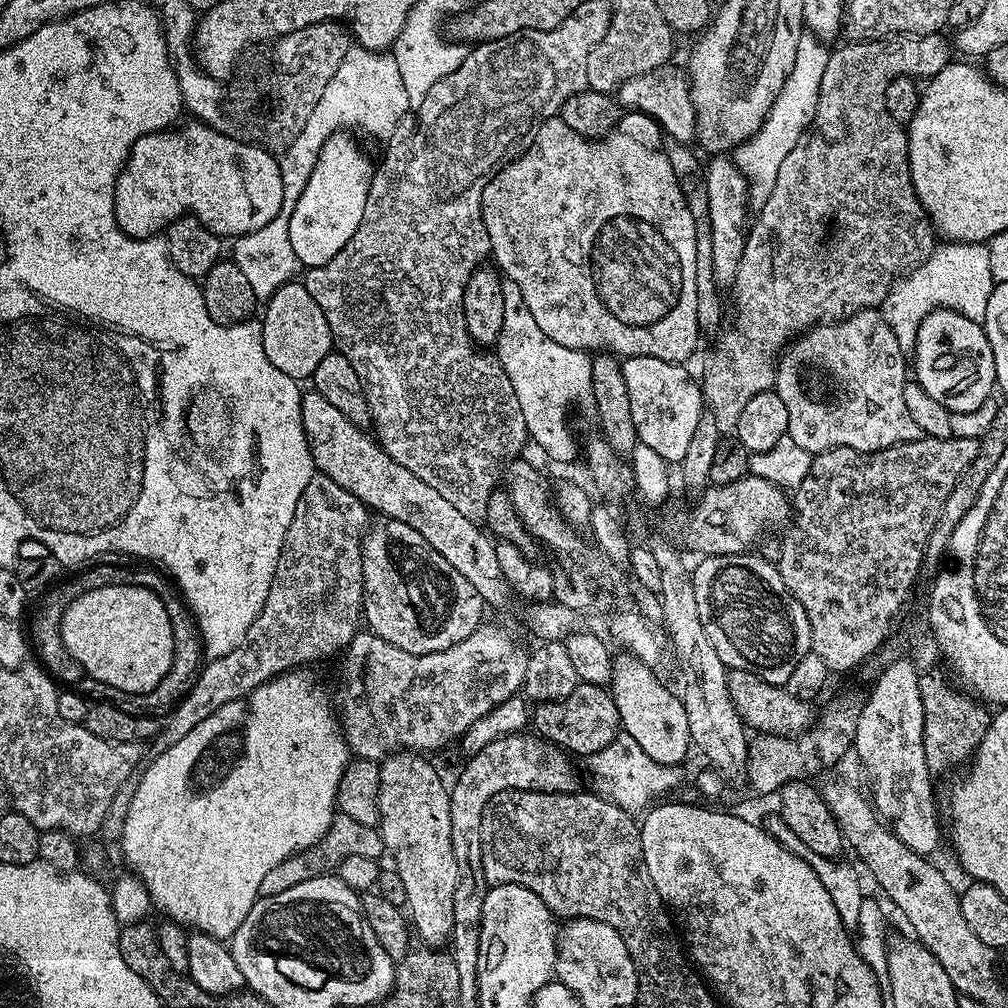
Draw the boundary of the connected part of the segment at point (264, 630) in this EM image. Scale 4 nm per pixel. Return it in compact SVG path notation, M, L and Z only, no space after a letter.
M309 476L306 490L298 498L294 518L290 518L290 530L286 530L274 582L258 618L254 618L250 630L246 630L246 638L237 648L222 658L208 660L201 667L194 686L167 713L165 724L154 737L155 743L167 746L178 742L198 722L210 718L214 710L226 706L226 702L241 700L282 672L347 648L362 628L362 558L365 533L370 528L368 516L370 509L342 490L334 478Z

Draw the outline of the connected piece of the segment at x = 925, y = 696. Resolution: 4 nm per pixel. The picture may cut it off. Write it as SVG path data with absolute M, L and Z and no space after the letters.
M920 672L918 690L924 715L924 753L930 766L949 764L950 767L956 768L959 764L967 765L980 749L982 738L986 738L990 712L987 712L989 709L979 699L961 690L947 675L945 676L940 672Z

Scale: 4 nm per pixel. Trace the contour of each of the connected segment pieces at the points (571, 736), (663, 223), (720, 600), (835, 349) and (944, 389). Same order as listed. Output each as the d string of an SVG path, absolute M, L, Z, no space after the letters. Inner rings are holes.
M583 682L577 684L565 700L545 700L537 703L531 709L530 724L535 735L547 740L549 744L564 749L573 757L583 758L589 758L609 746L611 740L622 731L618 706L611 691L600 684Z
M625 111L616 122L616 127L612 132L601 139L599 142L593 142L591 139L584 137L582 134L576 133L566 126L566 122L559 118L553 118L546 121L543 126L536 130L536 135L532 145L516 160L511 160L509 164L498 174L494 174L494 178L490 178L490 182L486 186L486 190L482 190L482 214L484 215L484 225L488 231L490 238L490 246L492 247L490 256L494 261L495 267L507 279L513 280L518 286L518 290L522 290L522 298L526 302L526 306L530 310L530 314L534 314L534 322L538 322L538 330L542 330L542 334L546 334L546 338L550 338L554 342L558 342L558 346L566 346L573 348L579 352L587 352L589 354L599 353L601 350L607 350L609 353L615 354L620 358L629 356L649 356L650 358L662 358L662 362L670 362L671 364L684 364L696 352L696 343L702 340L700 328L698 324L698 295L697 295L697 279L695 278L695 226L694 219L687 210L686 202L683 198L683 192L679 188L680 180L675 177L674 170L671 169L670 162L667 160L667 154L660 148L648 148L648 140L652 140L657 135L661 135L662 129L651 116L644 112Z
M756 555L710 556L699 561L701 564L696 570L694 568L698 614L712 648L718 652L727 669L746 670L761 676L766 682L784 686L800 657L812 652L810 622L804 607L788 591L779 567L773 561L771 564Z
M863 308L861 312L845 316L843 320L824 322L824 332L816 331L812 340L816 340L816 348L812 348L812 352L804 352L804 364L800 364L800 380L816 384L816 392L812 392L812 388L804 388L804 396L800 396L800 392L796 392L796 396L788 396L787 404L792 404L792 410L788 413L788 436L793 443L815 454L831 448L877 452L883 448L893 448L896 444L921 439L918 422L914 422L914 418L910 418L910 410L906 410L906 353L898 346L894 330L890 330L879 311ZM824 372L828 372L828 408L824 408L824 400L820 400L820 396L824 396L824 388L820 388L820 384L824 384Z
M935 308L930 314L926 314L926 318L921 320L918 330L916 331L916 346L914 349L914 357L916 356L916 376L915 383L922 386L922 390L926 390L926 394L930 394L930 398L934 398L934 402L941 404L948 412L973 412L978 410L978 406L989 403L991 392L996 388L996 375L994 374L994 352L990 350L990 342L984 333L984 325L981 321L971 320L962 314L958 314L949 308Z

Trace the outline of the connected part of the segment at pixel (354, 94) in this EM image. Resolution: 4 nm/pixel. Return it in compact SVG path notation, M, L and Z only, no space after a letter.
M353 47L337 73L330 78L324 96L317 103L315 115L324 124L318 122L308 124L302 131L304 140L300 140L300 144L296 144L296 152L292 152L288 160L284 160L282 210L278 210L276 219L271 220L262 232L251 232L248 236L235 237L233 244L236 245L230 252L231 259L236 261L242 274L246 274L257 301L267 301L283 284L287 284L296 276L298 268L294 263L294 246L285 243L281 248L272 248L272 240L287 241L290 214L294 214L294 206L318 162L318 154L325 142L334 134L347 129L344 127L355 120L365 124L372 132L391 133L397 126L405 123L404 115L409 114L410 109L411 104L406 96L402 74L399 73L398 62L394 56L380 50Z

